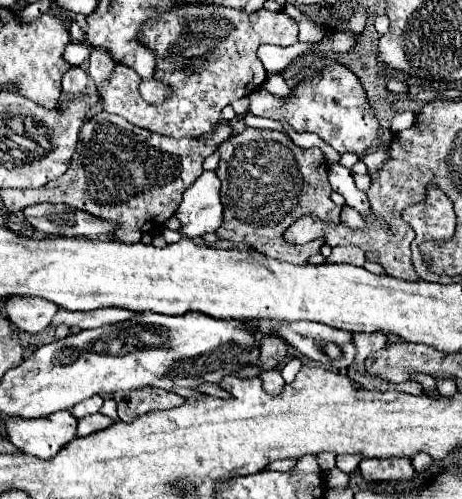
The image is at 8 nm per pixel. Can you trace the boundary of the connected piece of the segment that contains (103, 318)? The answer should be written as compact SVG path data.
M107 307L107 309L97 309L97 311L87 311L87 313L79 313L79 311L57 311L51 329L55 329L59 323L67 323L69 327L79 327L79 329L95 329L95 327L103 327L103 325L113 325L113 323L121 323L127 319L133 319L133 311L125 311L125 309L117 309L117 307Z

